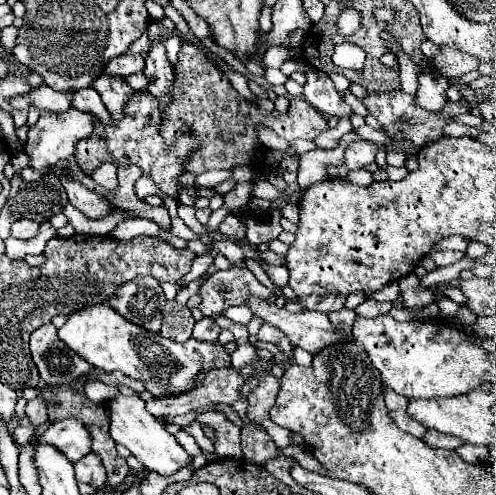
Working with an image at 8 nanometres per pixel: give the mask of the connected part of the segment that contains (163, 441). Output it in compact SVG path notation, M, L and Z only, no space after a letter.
M118 395L118 397L110 399L108 405L110 405L110 435L112 435L112 439L118 445L124 445L142 463L144 469L168 477L192 463L192 457L180 447L180 443L174 439L174 435L170 435L164 429L164 425L144 409L144 401L138 395L132 395L132 397Z

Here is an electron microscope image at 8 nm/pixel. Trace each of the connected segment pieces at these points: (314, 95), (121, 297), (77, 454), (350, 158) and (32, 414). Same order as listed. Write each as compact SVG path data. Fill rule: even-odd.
M308 71L306 73L306 85L304 85L304 99L316 109L320 111L324 117L350 117L352 109L350 105L344 103L344 99L338 95L338 91L334 89L332 79L326 73L318 73L318 71Z
M140 277L136 281L120 285L108 303L124 319L148 331L160 331L166 297L154 277Z
M62 419L52 423L40 437L36 437L34 443L48 443L56 447L72 463L92 451L90 433L78 419Z
M354 141L346 149L346 167L350 171L364 169L368 163L374 161L374 155L376 155L376 147L372 143L368 143L368 141Z
M36 397L34 401L28 401L26 403L26 417L28 417L28 421L32 423L32 425L40 425L40 423L46 423L48 419L46 419L46 409L48 409L48 405L46 405L46 401L44 399L40 399L40 397Z

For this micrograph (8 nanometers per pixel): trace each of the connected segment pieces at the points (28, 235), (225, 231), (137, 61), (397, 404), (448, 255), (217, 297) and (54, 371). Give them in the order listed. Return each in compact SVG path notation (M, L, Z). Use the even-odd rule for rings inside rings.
M20 219L12 225L12 237L16 239L32 239L38 231L38 223L30 219Z
M230 213L230 215L220 223L218 231L220 231L222 235L226 235L226 237L228 237L230 241L234 241L234 243L238 243L238 239L244 239L244 237L246 237L246 227L244 227L244 223L240 221L240 217L236 217L234 213Z
M118 55L116 59L110 59L104 73L128 77L128 75L138 73L142 69L144 69L144 57L142 55Z
M384 389L384 401L386 401L386 407L388 407L388 413L392 417L392 421L404 429L406 433L414 435L414 437L420 437L426 433L424 425L418 423L416 419L412 419L407 413L408 399L402 395L392 391L392 389Z
M432 251L428 257L438 265L438 267L445 267L454 264L454 261L460 261L465 253L461 251Z
M246 267L214 273L210 279L206 279L198 293L202 297L200 311L204 317L224 313L232 305L244 305L250 297L278 297L276 291L264 287Z
M46 323L32 333L30 353L32 353L32 361L38 367L40 379L48 385L68 383L92 371L92 365L88 365L84 359L74 355L74 351L70 351L68 347L64 347L52 323Z

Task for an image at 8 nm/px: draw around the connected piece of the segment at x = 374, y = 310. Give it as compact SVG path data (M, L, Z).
M364 301L360 303L354 311L356 315L360 317L378 317L378 315L384 315L392 309L392 303L378 303L378 301Z

